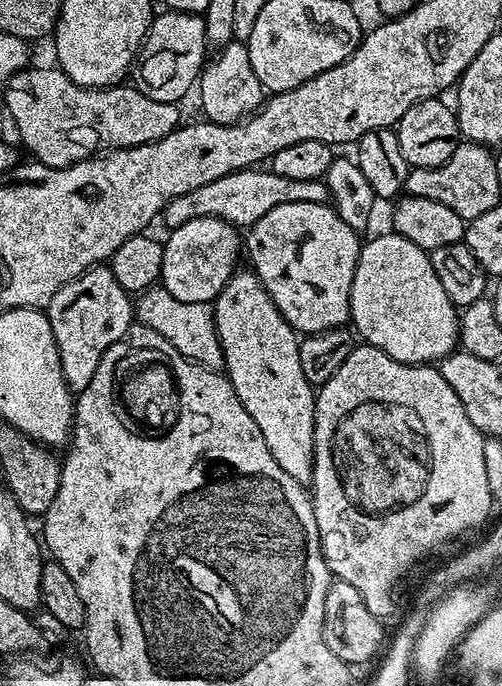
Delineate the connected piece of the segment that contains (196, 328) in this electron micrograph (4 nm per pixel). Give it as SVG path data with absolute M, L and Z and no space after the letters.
M153 286L139 297L134 316L139 323L150 326L150 330L158 330L162 338L166 338L185 358L193 360L195 364L203 364L213 370L223 365L224 351L216 333L216 317L208 304L178 302L178 298L174 298L174 294L170 294L164 287Z

